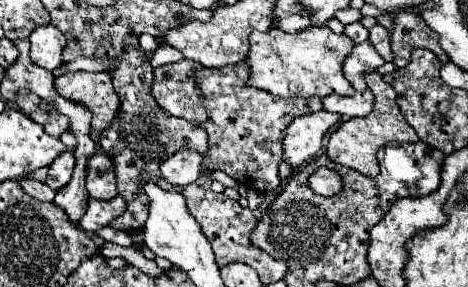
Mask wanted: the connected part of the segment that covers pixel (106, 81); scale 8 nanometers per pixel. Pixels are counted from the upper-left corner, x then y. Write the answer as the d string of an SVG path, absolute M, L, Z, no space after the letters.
M75 72L75 74L65 74L65 76L55 78L55 86L57 86L57 92L59 92L61 96L89 106L89 110L93 112L91 138L93 138L95 142L99 142L101 132L111 126L111 120L113 120L113 118L117 116L117 112L119 112L119 96L117 96L115 90L113 90L111 76L109 76L107 72Z

